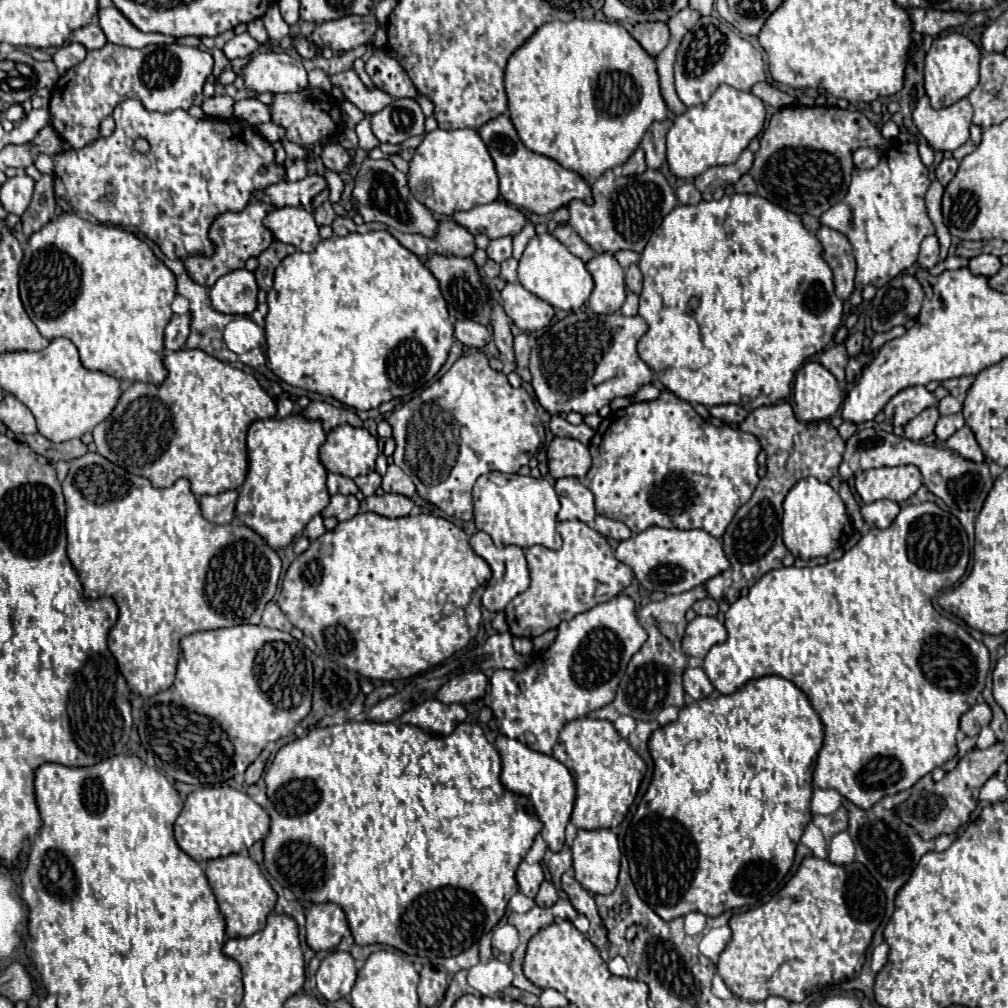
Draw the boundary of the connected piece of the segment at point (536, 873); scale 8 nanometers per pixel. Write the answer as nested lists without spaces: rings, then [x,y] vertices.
[[[524,860],[524,862],[520,862],[520,866],[516,870],[516,880],[518,880],[520,892],[524,892],[528,898],[534,898],[536,890],[540,888],[540,882],[544,882],[544,870],[538,862],[528,864]]]

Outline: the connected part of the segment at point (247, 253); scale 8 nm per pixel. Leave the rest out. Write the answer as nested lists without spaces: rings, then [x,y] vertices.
[[[250,202],[242,212],[222,214],[210,228],[210,238],[216,244],[214,256],[210,256],[210,258],[206,258],[206,256],[186,258],[184,266],[186,266],[188,274],[190,274],[190,278],[194,282],[206,286],[206,288],[212,288],[216,284],[216,280],[222,278],[224,274],[228,274],[232,270],[238,270],[238,268],[244,268],[248,258],[260,256],[274,242],[272,232],[264,226],[264,218],[276,208],[278,206],[272,206],[272,204],[266,204],[266,202]]]

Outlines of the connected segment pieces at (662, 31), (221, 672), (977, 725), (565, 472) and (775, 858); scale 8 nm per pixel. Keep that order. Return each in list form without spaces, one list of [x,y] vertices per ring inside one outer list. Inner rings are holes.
[[[644,22],[644,24],[634,24],[632,36],[640,42],[640,46],[652,56],[658,58],[658,54],[668,46],[670,42],[670,32],[668,26],[662,22]]]
[[[232,626],[194,632],[180,640],[184,652],[178,660],[174,684],[144,702],[142,722],[146,724],[144,746],[154,752],[156,766],[176,782],[194,786],[224,786],[258,758],[268,742],[294,732],[294,726],[308,716],[312,702],[312,662],[304,656],[304,644],[288,632],[266,626]]]
[[[976,704],[974,708],[970,708],[962,718],[960,718],[960,730],[968,736],[976,736],[980,732],[980,728],[984,728],[986,724],[990,724],[992,720],[992,710],[988,704]]]
[[[554,438],[548,448],[548,468],[552,478],[584,478],[592,460],[588,446],[574,438]]]
[[[764,676],[758,680],[746,682],[738,692],[722,696],[714,694],[704,700],[696,700],[690,706],[684,706],[680,710],[680,716],[676,722],[666,724],[658,728],[650,742],[650,754],[654,758],[654,776],[648,792],[644,794],[634,820],[628,828],[628,834],[624,838],[624,848],[626,848],[626,858],[630,864],[630,876],[632,882],[640,894],[640,898],[662,918],[662,920],[674,920],[680,916],[686,916],[690,912],[702,912],[706,916],[720,916],[726,910],[734,908],[754,908],[774,894],[780,892],[780,886],[784,886],[786,874],[790,872],[794,864],[794,852],[796,846],[804,834],[804,828],[812,820],[810,812],[810,800],[812,800],[812,774],[816,766],[818,752],[824,742],[824,724],[818,716],[818,712],[812,708],[808,696],[796,688],[790,680],[780,678],[780,676]]]

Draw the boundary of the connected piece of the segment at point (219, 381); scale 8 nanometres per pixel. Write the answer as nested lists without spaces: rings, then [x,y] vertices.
[[[176,350],[164,356],[168,370],[160,386],[132,382],[110,414],[110,418],[94,428],[94,442],[98,452],[110,462],[126,468],[136,476],[144,476],[156,488],[168,488],[178,478],[188,478],[196,496],[220,494],[224,490],[238,490],[248,474],[246,432],[254,420],[274,418],[276,402],[260,388],[254,376],[202,352],[202,350]]]

